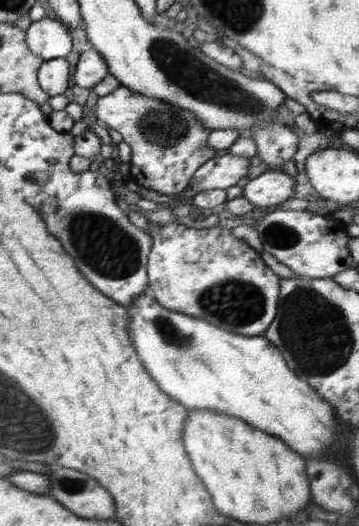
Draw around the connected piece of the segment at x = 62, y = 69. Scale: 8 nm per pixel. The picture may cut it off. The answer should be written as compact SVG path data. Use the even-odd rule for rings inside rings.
M53 58L44 60L37 72L38 82L41 90L49 96L63 94L69 88L69 76L71 76L71 65L65 58Z

